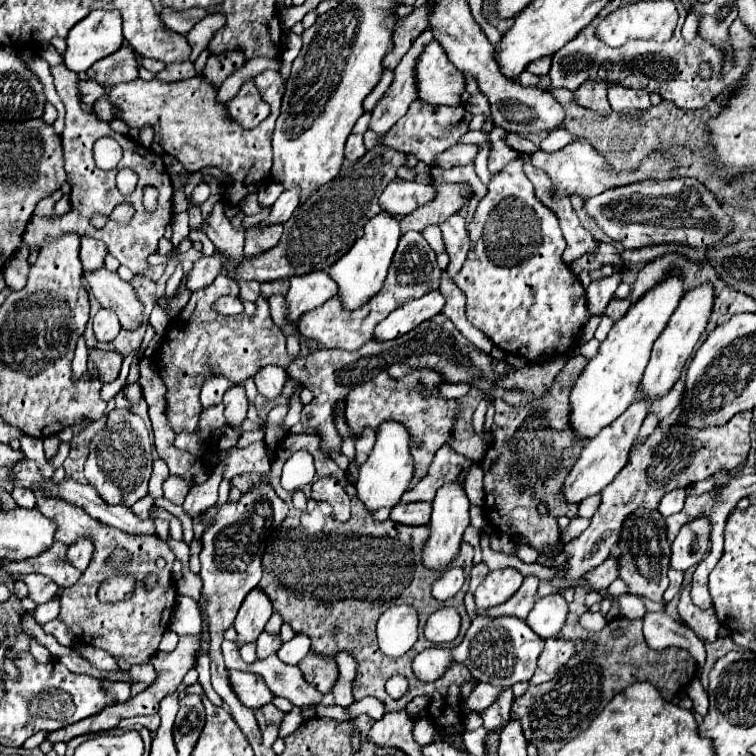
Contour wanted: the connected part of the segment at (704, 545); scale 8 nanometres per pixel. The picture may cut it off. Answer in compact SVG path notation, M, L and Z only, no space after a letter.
M695 518L681 526L677 538L671 544L671 566L675 570L687 570L703 560L711 542L711 522L707 518Z

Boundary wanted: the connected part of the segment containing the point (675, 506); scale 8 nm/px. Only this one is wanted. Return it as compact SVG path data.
M681 488L671 490L661 498L657 510L659 510L659 514L663 518L667 518L667 516L671 516L671 514L675 514L675 512L679 512L683 508L683 500L685 500L685 490L681 490Z

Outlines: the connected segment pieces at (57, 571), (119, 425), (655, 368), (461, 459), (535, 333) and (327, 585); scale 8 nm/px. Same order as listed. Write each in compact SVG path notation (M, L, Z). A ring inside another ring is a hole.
M53 542L51 548L47 548L43 554L35 556L35 558L27 558L27 560L19 560L19 562L3 562L3 572L7 576L21 576L21 574L29 574L29 572L39 572L49 576L53 582L57 582L61 588L67 588L71 584L75 584L81 576L79 570L75 570L75 566L67 564L67 544L61 542Z
M113 410L107 426L93 436L95 448L91 448L85 462L85 478L99 492L105 502L133 506L147 494L147 482L151 476L151 442L143 420L129 410Z
M703 282L703 284L695 286L693 290L689 290L689 292L681 298L679 308L673 312L673 316L669 318L669 322L667 322L663 334L661 334L661 336L655 340L655 344L653 344L651 360L649 360L647 370L645 370L645 376L643 376L643 380L641 380L643 396L655 400L655 398L667 394L669 388L679 380L683 366L685 366L687 360L691 358L695 344L699 342L701 334L703 334L705 328L707 328L707 322L709 322L709 318L711 318L713 304L715 304L715 290L713 290L713 286L711 286L709 282Z
M455 434L449 436L447 444L443 444L431 466L429 466L429 472L427 476L411 490L407 490L401 498L401 502L417 502L417 500L423 500L423 502L433 502L435 498L435 492L445 486L445 484L465 484L465 476L473 464L471 458L465 458L463 454L455 452L451 442L455 440Z
M517 158L515 162L511 162L503 172L495 174L487 186L487 196L479 202L477 206L477 212L469 224L469 238L471 238L471 250L467 254L467 260L465 260L465 266L463 270L455 276L455 284L465 292L467 296L467 320L477 326L495 346L499 346L501 350L505 350L505 354L513 354L513 356L521 356L525 358L527 362L543 362L543 360L551 360L555 356L569 356L575 348L575 344L579 344L581 340L581 332L589 320L589 314L587 314L587 298L585 298L585 288L583 284L579 282L579 278L575 276L575 272L571 270L569 264L563 262L561 254L565 250L565 240L561 236L561 228L559 228L559 220L557 216L547 208L543 206L537 198L535 198L535 192L533 192L533 186L531 182L527 182L527 176L523 174L523 168L521 168L521 160Z
M289 434L287 440L281 442L277 448L275 462L269 472L269 482L275 488L275 492L289 502L291 492L283 490L279 484L281 466L283 462L297 450L307 450L315 458L315 480L333 476L337 482L347 490L351 498L351 518L347 522L333 520L331 512L321 512L321 502L315 502L309 498L307 510L297 510L291 506L289 516L285 522L271 530L267 548L263 554L263 578L259 586L267 592L267 596L273 602L273 608L281 612L283 620L291 624L295 632L303 632L311 638L311 650L335 656L339 650L347 650L357 658L357 678L353 686L355 700L361 700L365 696L375 696L385 702L385 710L401 710L407 706L407 702L413 696L429 696L429 716L433 722L443 728L445 732L455 736L453 746L459 750L465 750L461 734L461 698L459 688L465 680L471 678L469 670L465 666L459 666L457 662L451 664L451 670L447 670L439 680L435 682L419 682L419 694L417 694L417 678L411 670L411 662L415 654L411 652L423 652L425 648L433 648L435 644L429 642L423 636L423 626L427 618L443 608L445 604L435 600L431 596L431 586L437 580L441 572L431 572L421 564L421 548L423 542L429 536L427 526L403 526L393 520L377 522L373 520L367 510L363 510L363 504L353 494L353 484L347 480L345 472L319 450L319 434ZM393 604L411 604L415 610L421 612L421 630L419 640L415 642L415 648L411 648L407 654L399 658L385 656L375 638L375 624L377 618ZM333 628L339 628L333 636ZM401 674L409 682L409 690L403 698L393 700L385 692L385 682Z

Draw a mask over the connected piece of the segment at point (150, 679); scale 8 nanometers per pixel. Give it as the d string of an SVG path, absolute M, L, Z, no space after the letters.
M150 661L132 666L128 673L131 676L132 682L145 682L147 685L151 685L157 677Z

